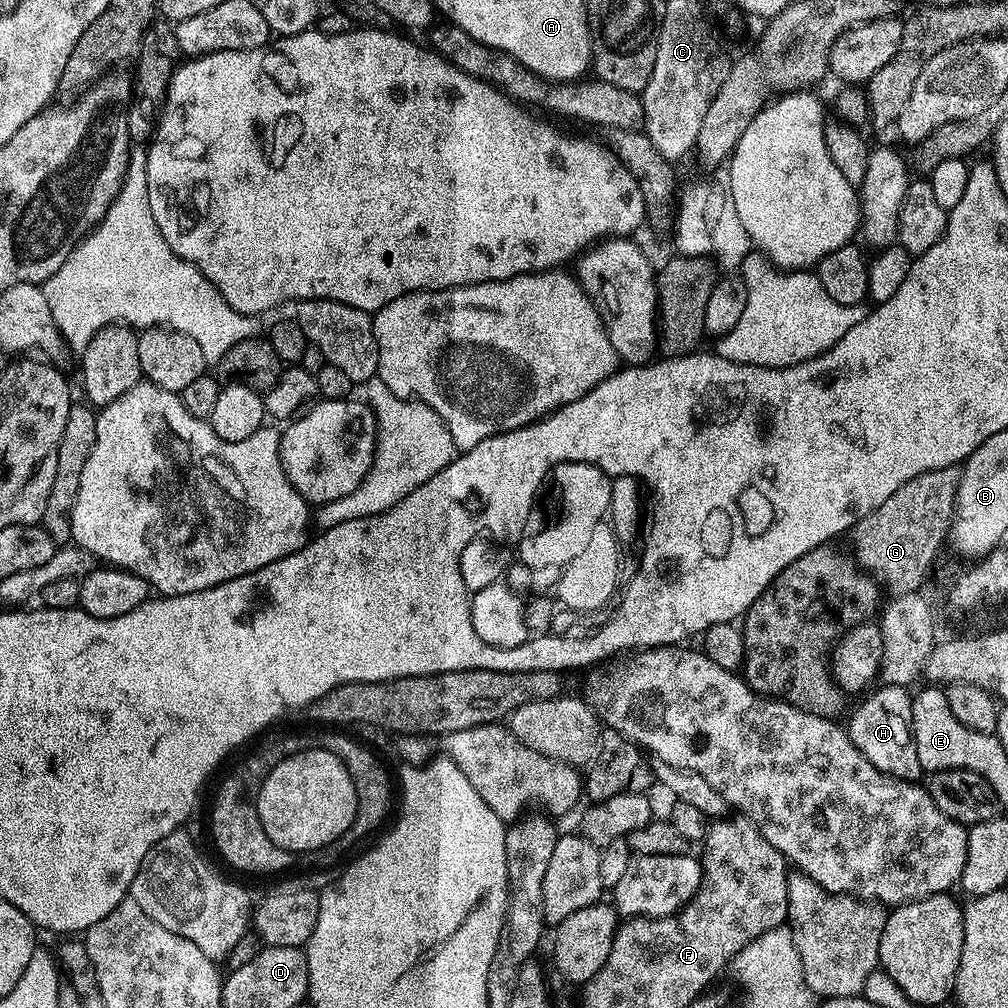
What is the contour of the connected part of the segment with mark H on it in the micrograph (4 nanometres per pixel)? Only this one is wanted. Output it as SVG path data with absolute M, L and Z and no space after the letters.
M899 684L880 686L877 692L869 691L869 696L853 710L846 731L854 746L878 770L899 780L916 782L921 779L922 769L912 744L912 696L908 691Z

